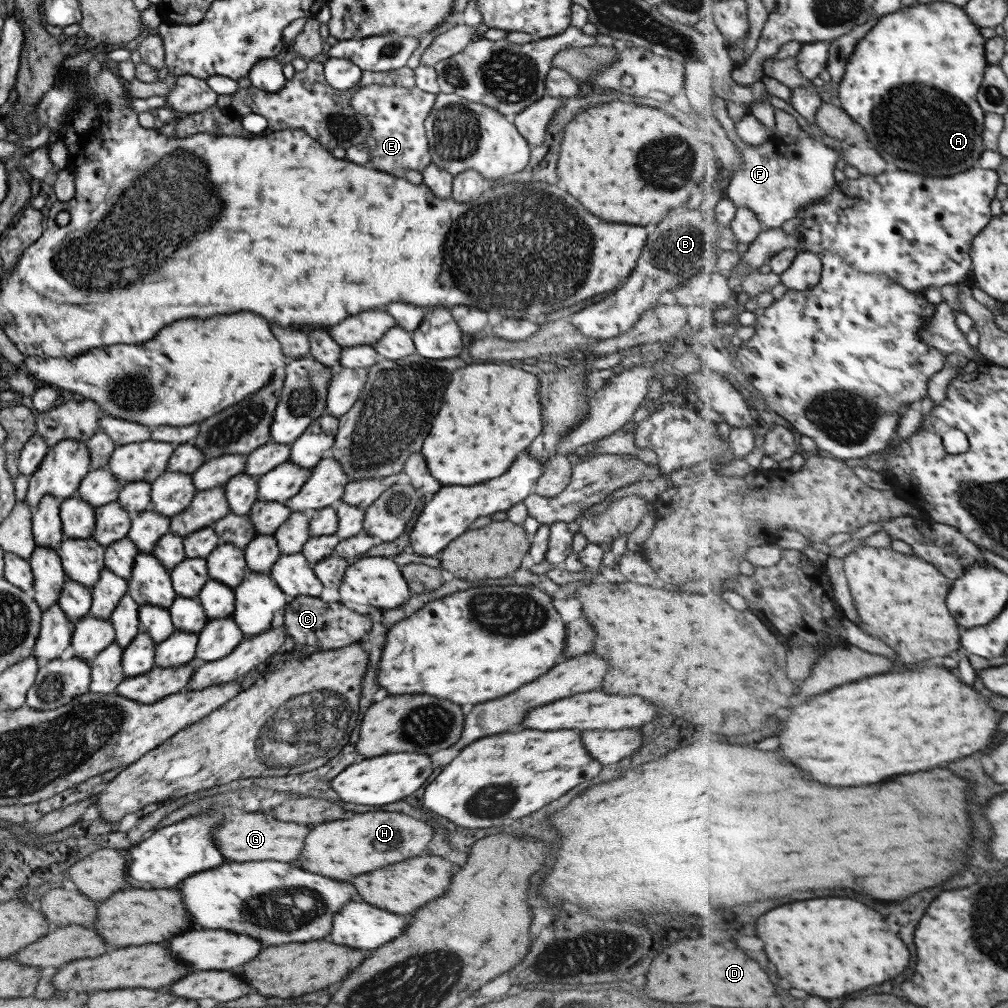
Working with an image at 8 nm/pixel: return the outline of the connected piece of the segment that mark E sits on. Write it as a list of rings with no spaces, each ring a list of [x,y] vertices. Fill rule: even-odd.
[[[365,85],[351,95],[351,108],[371,126],[363,143],[368,151],[366,166],[400,178],[407,170],[421,173],[430,164],[424,120],[433,106],[435,95],[415,86],[401,88],[383,85]]]

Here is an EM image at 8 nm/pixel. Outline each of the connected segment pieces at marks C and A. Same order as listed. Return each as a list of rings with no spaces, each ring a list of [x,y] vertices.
[[[312,596],[294,597],[283,617],[282,628],[296,644],[317,647],[323,651],[347,647],[351,642],[358,643],[359,638],[366,636],[371,627],[366,615],[346,608],[339,601],[323,602],[319,597]]]
[[[951,2],[914,3],[912,6],[898,9],[894,13],[888,13],[880,18],[881,22],[873,25],[865,36],[855,44],[854,50],[846,63],[844,75],[835,88],[840,99],[840,106],[849,113],[853,120],[857,120],[867,130],[869,142],[893,169],[899,168],[899,170],[905,170],[909,173],[935,177],[953,177],[978,166],[978,161],[982,158],[983,152],[986,152],[983,142],[986,112],[981,108],[978,94],[981,83],[985,79],[987,67],[990,64],[987,62],[987,39],[983,36],[983,32],[979,32],[979,26],[971,20],[971,16],[967,14],[965,8]]]

